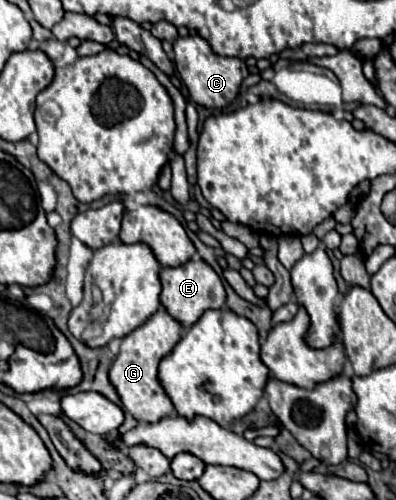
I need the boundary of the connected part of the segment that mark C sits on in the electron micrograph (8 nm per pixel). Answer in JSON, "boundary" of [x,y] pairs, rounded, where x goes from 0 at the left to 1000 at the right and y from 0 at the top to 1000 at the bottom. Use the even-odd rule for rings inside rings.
{"boundary":[[[505,70],[465,74],[465,78],[449,74],[439,82],[439,126],[444,126],[444,138],[475,178],[485,202],[520,218],[561,218],[561,214],[581,210],[601,190],[611,158],[626,154],[626,134],[611,118],[551,114]]]}

